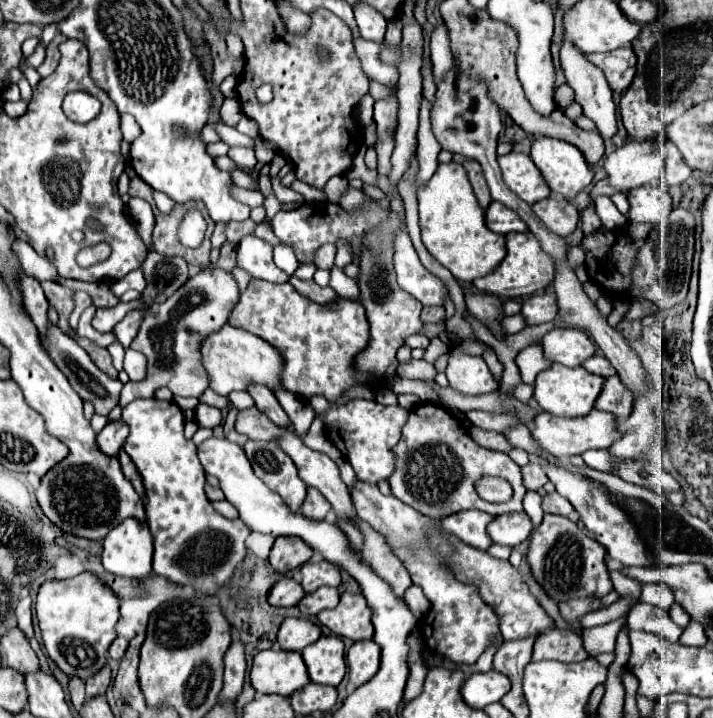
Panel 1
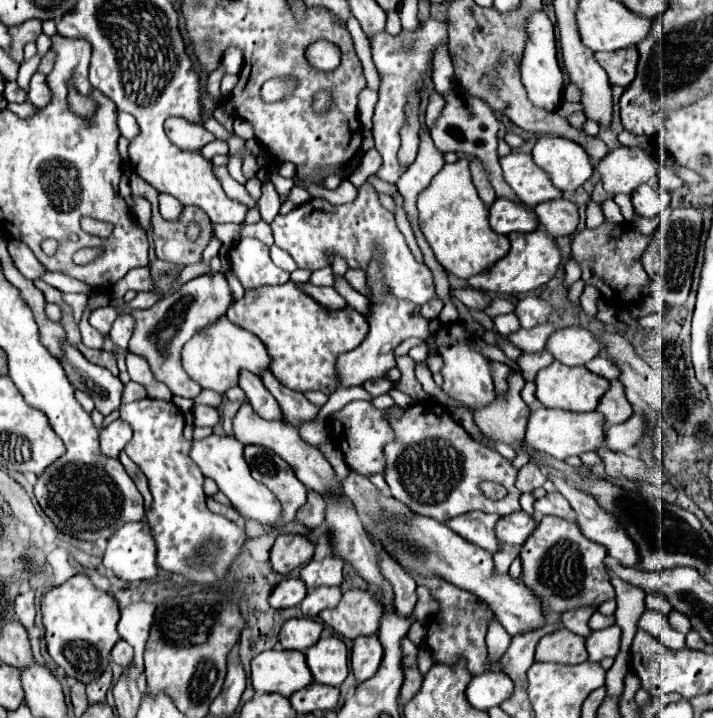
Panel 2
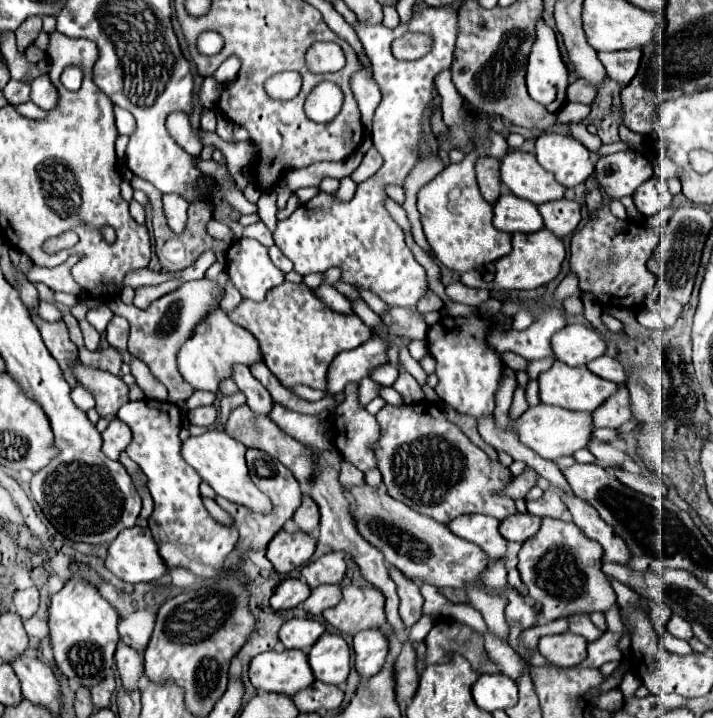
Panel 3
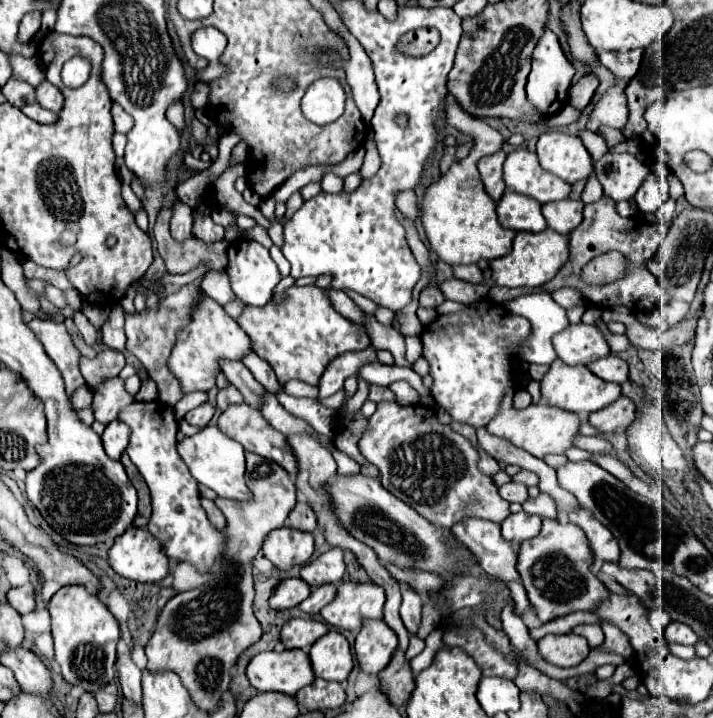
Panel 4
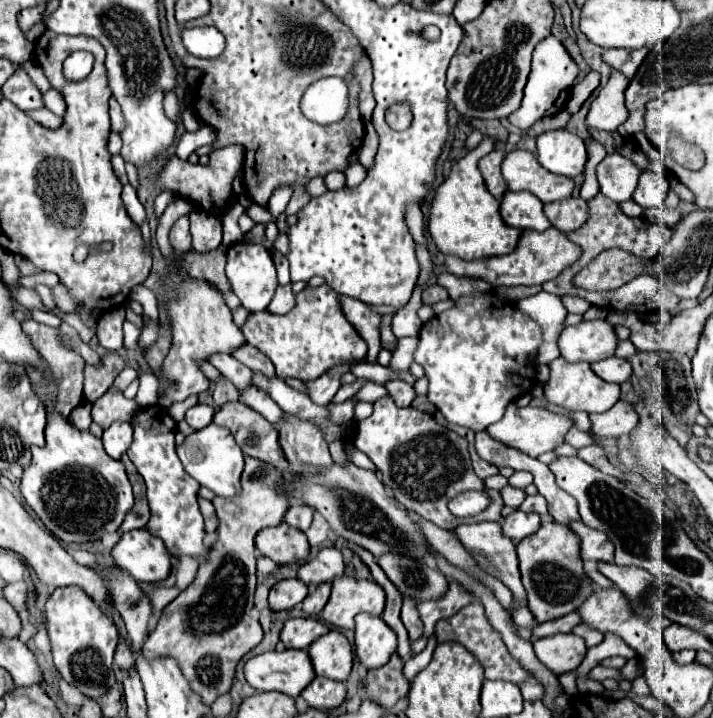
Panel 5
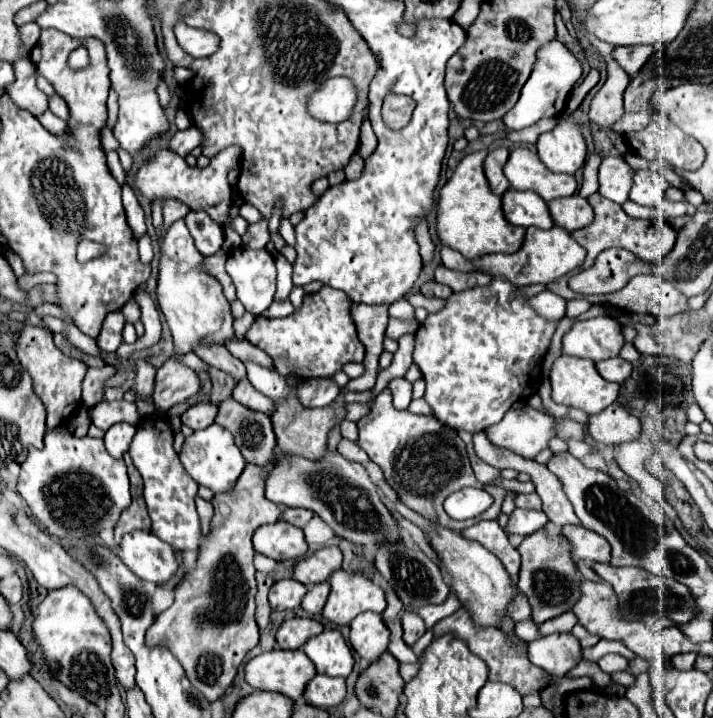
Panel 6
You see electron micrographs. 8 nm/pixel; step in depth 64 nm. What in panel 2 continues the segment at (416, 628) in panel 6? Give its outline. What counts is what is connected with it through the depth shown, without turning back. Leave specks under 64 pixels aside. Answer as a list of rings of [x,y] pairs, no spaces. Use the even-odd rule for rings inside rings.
[[[376,544],[376,548],[378,548],[378,568],[380,568],[380,574],[392,584],[396,610],[402,616],[412,618],[412,610],[416,604],[414,578],[408,576],[408,572],[404,572],[404,568],[400,568],[400,564],[396,564],[396,560],[392,560],[392,556],[388,556],[388,552],[384,552],[384,548],[380,548],[380,544]]]

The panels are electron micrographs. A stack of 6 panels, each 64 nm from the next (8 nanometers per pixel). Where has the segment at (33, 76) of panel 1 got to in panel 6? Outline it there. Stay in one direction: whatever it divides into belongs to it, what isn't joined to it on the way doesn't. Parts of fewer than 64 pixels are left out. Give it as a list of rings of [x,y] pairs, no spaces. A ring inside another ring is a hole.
[[[54,94],[54,96],[48,98],[48,108],[50,108],[50,112],[54,112],[58,118],[68,120],[68,106],[66,106],[66,102],[64,102],[58,94]]]

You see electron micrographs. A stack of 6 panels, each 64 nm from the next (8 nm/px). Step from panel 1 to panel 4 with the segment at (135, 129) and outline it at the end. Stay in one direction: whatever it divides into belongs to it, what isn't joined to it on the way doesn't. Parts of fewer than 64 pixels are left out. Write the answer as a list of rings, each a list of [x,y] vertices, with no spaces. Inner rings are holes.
[[[116,102],[112,104],[112,116],[114,116],[116,132],[126,134],[126,132],[132,128],[132,124],[134,124],[132,116],[128,116],[128,112],[124,112],[124,108],[120,108],[120,104],[116,104]]]

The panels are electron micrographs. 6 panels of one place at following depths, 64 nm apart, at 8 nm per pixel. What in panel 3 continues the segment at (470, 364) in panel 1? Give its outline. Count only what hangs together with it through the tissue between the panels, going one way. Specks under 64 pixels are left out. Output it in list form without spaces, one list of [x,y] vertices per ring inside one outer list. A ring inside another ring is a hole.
[[[446,316],[428,330],[428,350],[438,362],[436,376],[440,378],[440,382],[436,386],[436,394],[460,414],[470,414],[474,418],[482,418],[494,412],[496,406],[494,392],[498,388],[502,370],[500,354],[486,344],[488,326],[490,322],[486,316],[468,316],[468,318]]]

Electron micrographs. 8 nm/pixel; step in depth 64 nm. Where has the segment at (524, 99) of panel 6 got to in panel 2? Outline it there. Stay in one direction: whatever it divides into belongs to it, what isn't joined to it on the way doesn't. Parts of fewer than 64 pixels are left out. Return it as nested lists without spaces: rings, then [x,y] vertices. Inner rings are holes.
[[[538,10],[538,12],[530,14],[530,18],[526,20],[526,32],[528,32],[528,40],[526,40],[526,46],[522,52],[522,60],[520,60],[520,76],[522,76],[522,84],[526,88],[528,100],[548,112],[558,110],[564,84],[562,84],[562,70],[556,60],[554,24],[550,22],[550,18],[544,10]]]

